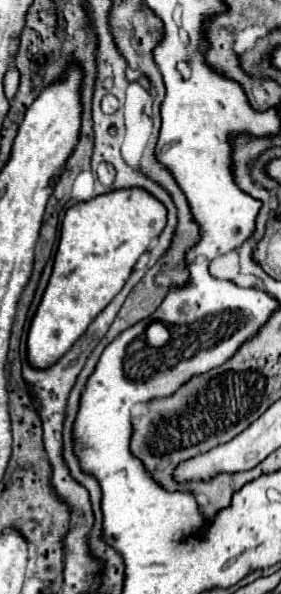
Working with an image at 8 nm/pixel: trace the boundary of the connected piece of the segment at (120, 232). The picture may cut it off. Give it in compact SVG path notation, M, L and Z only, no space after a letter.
M110 190L108 194L78 202L66 210L66 216L62 220L60 244L54 258L54 270L28 332L28 360L32 366L52 366L60 356L68 352L68 348L86 332L90 322L122 290L124 282L132 274L134 264L148 250L150 242L160 236L166 226L166 220L166 206L158 198L152 198L152 194L148 194L146 190Z

